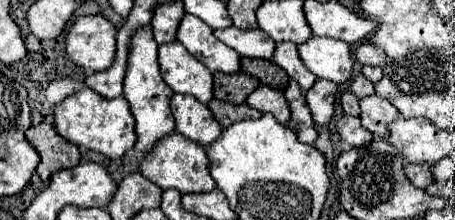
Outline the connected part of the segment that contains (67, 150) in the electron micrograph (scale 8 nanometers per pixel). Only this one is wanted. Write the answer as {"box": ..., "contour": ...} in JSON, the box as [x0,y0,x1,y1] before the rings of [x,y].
{"box":[25,123,81,183],"contour":[[[49,123],[31,125],[27,129],[25,137],[41,157],[41,163],[37,167],[37,175],[43,183],[49,183],[49,179],[55,171],[71,169],[81,161],[79,147],[69,143],[67,139],[63,139]]]}

